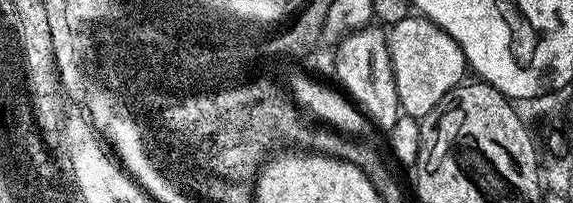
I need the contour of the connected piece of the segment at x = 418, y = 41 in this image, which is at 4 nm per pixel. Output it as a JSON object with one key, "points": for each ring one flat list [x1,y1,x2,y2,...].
{"points":[[410,16,388,27,389,55,402,111,418,120,426,118,455,87,462,85,467,63,461,45,443,28,424,16]]}

